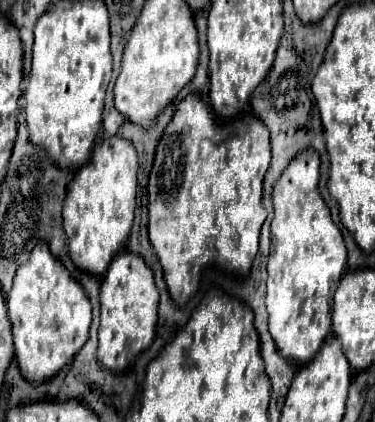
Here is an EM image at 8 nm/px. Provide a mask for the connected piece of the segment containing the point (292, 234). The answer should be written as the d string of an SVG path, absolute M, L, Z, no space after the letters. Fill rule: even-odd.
M315 149L301 151L289 163L281 179L275 183L273 191L273 207L275 217L271 223L271 253L269 253L269 277L267 277L267 313L269 313L269 333L277 343L277 351L285 355L285 359L295 363L309 363L313 355L317 355L321 343L327 339L331 331L331 307L337 283L343 277L343 269L347 265L347 249L343 243L341 229L333 223L329 207L325 205L319 193L319 153Z

